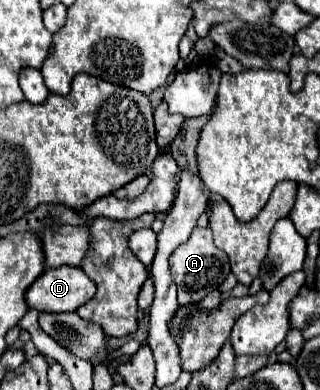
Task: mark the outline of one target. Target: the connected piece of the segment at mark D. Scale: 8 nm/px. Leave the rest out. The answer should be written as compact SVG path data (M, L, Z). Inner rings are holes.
M76 266L48 268L28 288L26 302L38 312L74 312L96 294L96 284Z

